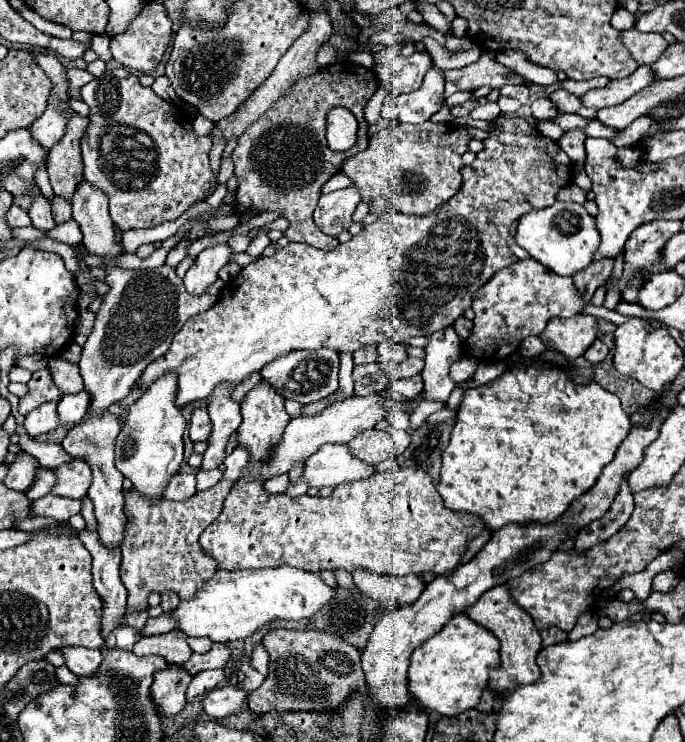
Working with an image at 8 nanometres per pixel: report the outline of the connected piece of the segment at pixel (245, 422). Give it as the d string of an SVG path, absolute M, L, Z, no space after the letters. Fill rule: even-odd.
M264 379L242 399L242 423L238 427L238 443L250 449L250 459L264 459L268 451L280 441L284 425L288 425L288 413L284 411L284 397L264 383Z

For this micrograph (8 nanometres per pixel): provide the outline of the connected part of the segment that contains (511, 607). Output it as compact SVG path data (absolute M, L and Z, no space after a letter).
M498 585L486 591L472 607L466 609L466 615L500 639L500 669L492 671L488 681L490 691L498 699L506 693L512 693L520 685L530 685L540 679L540 667L536 667L536 655L542 649L540 633L534 627L532 617L510 597L506 585Z

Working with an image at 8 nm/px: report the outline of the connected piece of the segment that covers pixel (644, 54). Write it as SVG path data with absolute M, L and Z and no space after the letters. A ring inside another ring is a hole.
M626 29L620 31L622 43L628 47L630 55L642 65L642 63L656 63L668 43L660 33L640 33L638 29Z

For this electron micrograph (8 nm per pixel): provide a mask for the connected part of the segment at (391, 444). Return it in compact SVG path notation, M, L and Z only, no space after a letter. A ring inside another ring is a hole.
M368 429L362 435L356 435L356 439L352 439L348 443L348 449L352 451L352 455L356 455L360 461L370 463L370 465L378 465L384 459L396 457L398 451L402 453L410 443L410 437L406 431L378 431L378 429Z

